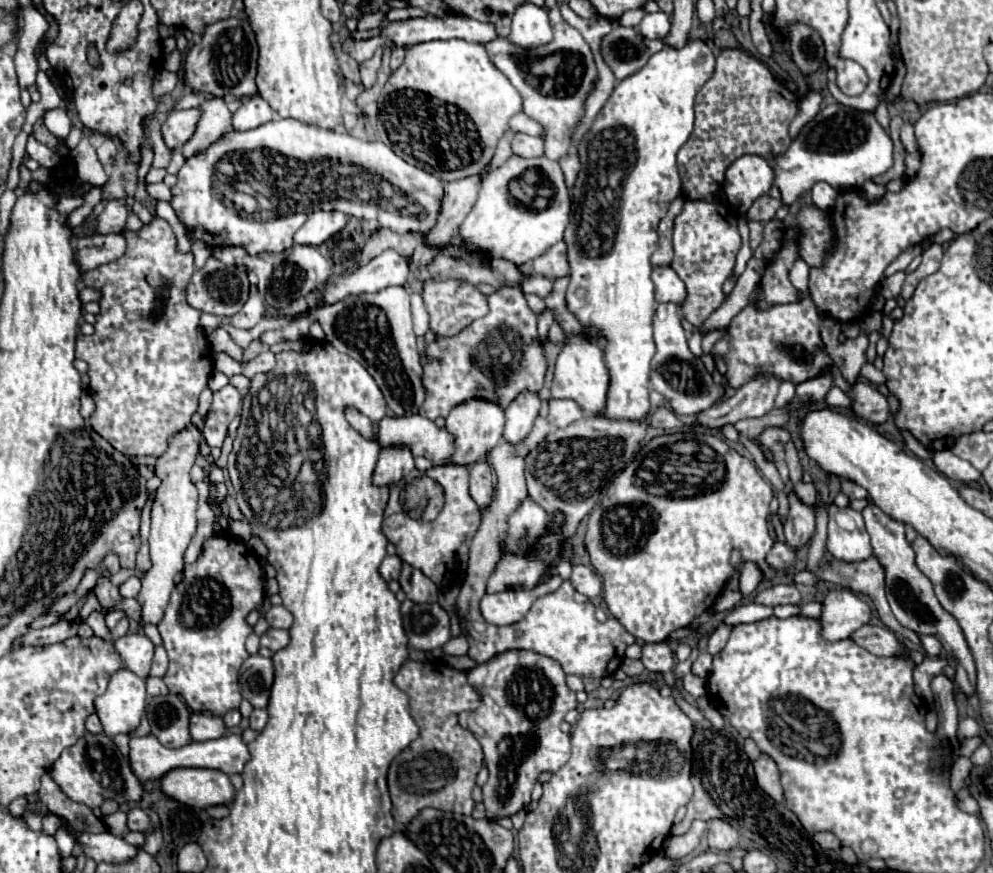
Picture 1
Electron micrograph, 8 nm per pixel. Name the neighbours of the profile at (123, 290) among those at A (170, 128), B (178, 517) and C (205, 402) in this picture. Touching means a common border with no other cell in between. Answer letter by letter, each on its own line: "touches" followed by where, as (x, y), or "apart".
A: apart
B: touches (170, 437)
C: touches (198, 399)

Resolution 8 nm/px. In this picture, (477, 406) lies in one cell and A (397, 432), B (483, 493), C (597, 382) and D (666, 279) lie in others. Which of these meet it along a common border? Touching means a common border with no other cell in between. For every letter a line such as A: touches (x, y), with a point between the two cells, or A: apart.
A: touches (454, 443)
B: touches (477, 461)
C: apart
D: apart

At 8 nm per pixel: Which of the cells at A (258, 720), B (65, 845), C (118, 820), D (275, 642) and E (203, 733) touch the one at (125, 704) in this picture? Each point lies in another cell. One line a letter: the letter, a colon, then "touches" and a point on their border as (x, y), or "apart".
A: apart
B: apart
C: apart
D: apart
E: apart

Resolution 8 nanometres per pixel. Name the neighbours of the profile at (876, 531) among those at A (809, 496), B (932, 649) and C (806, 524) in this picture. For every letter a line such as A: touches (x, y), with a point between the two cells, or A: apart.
A: apart
B: touches (935, 638)
C: apart

